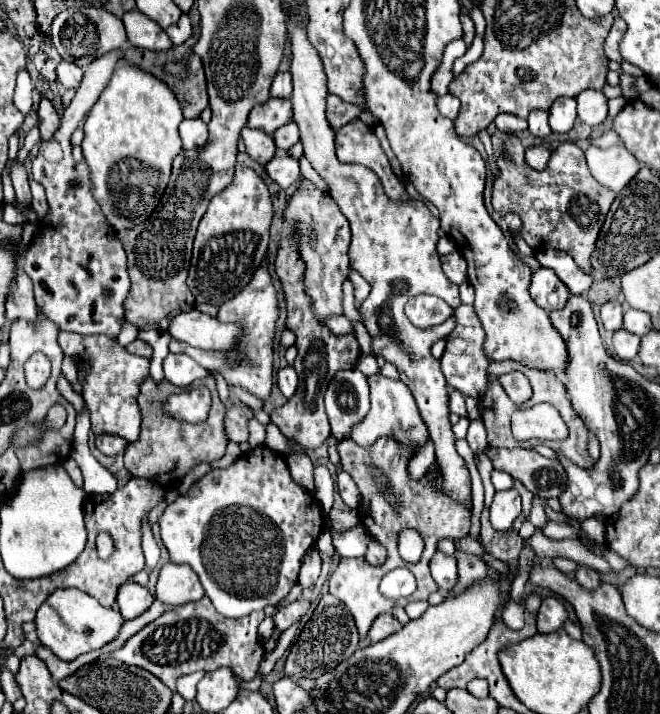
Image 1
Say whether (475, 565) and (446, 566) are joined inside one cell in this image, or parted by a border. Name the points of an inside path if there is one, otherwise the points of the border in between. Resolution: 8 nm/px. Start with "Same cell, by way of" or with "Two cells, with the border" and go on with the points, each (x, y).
Two cells, with the border (448, 593), (451, 590), (453, 590), (453, 588), (455, 588), (459, 581), (458, 566), (455, 555)

